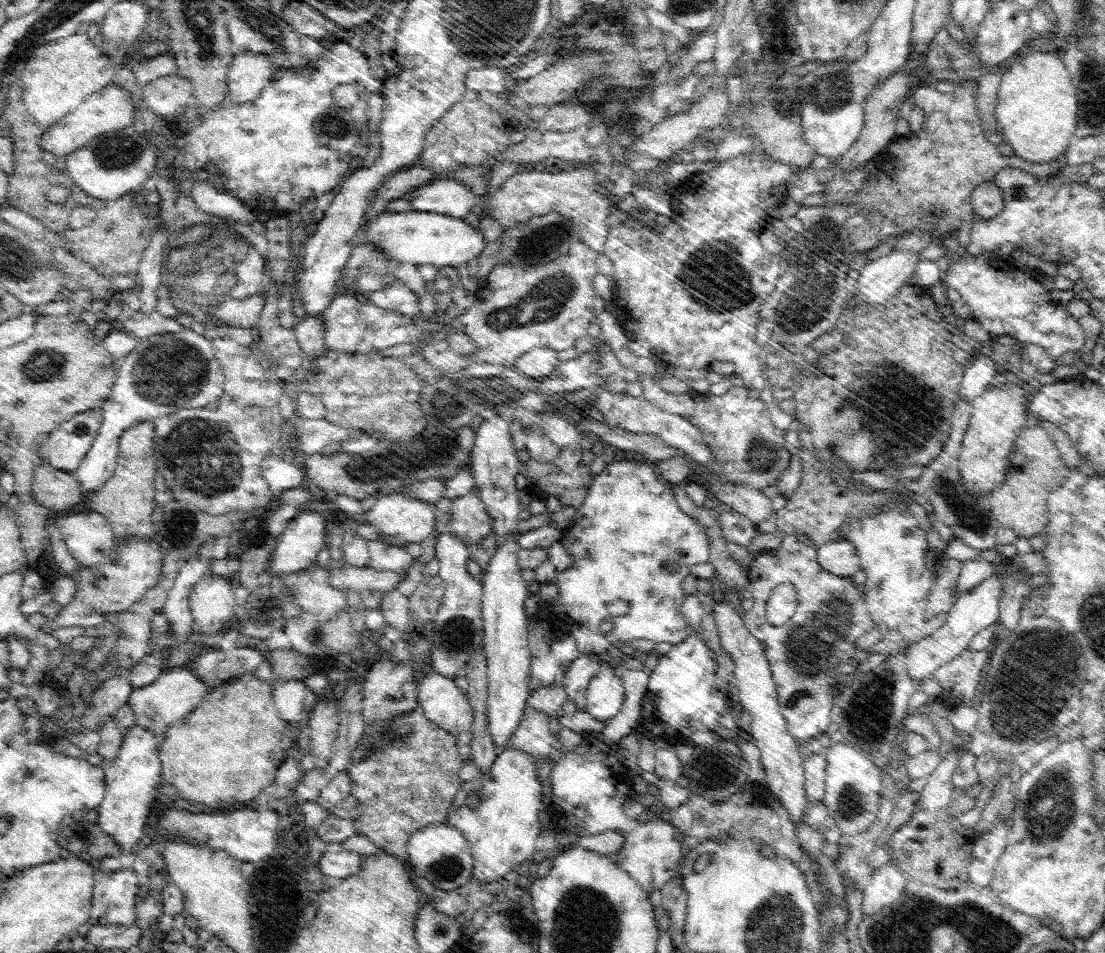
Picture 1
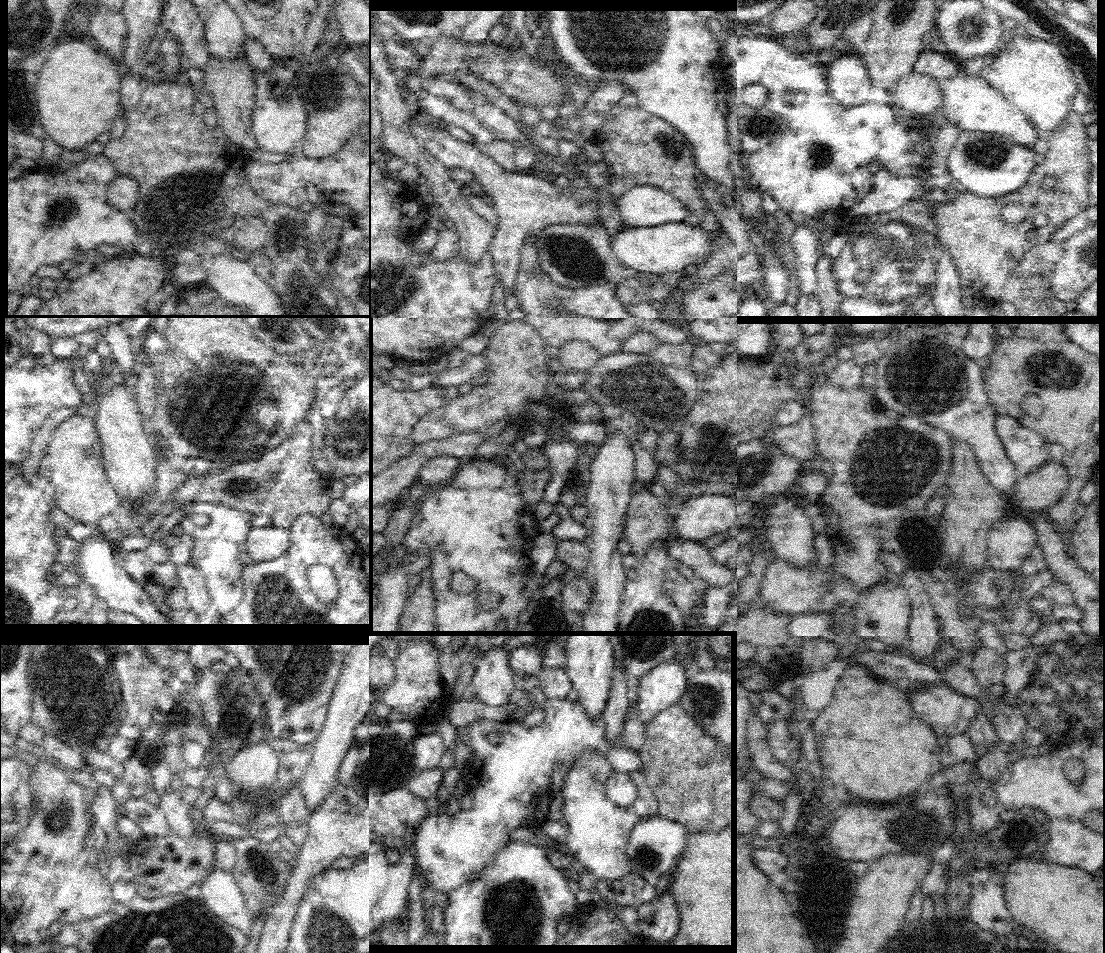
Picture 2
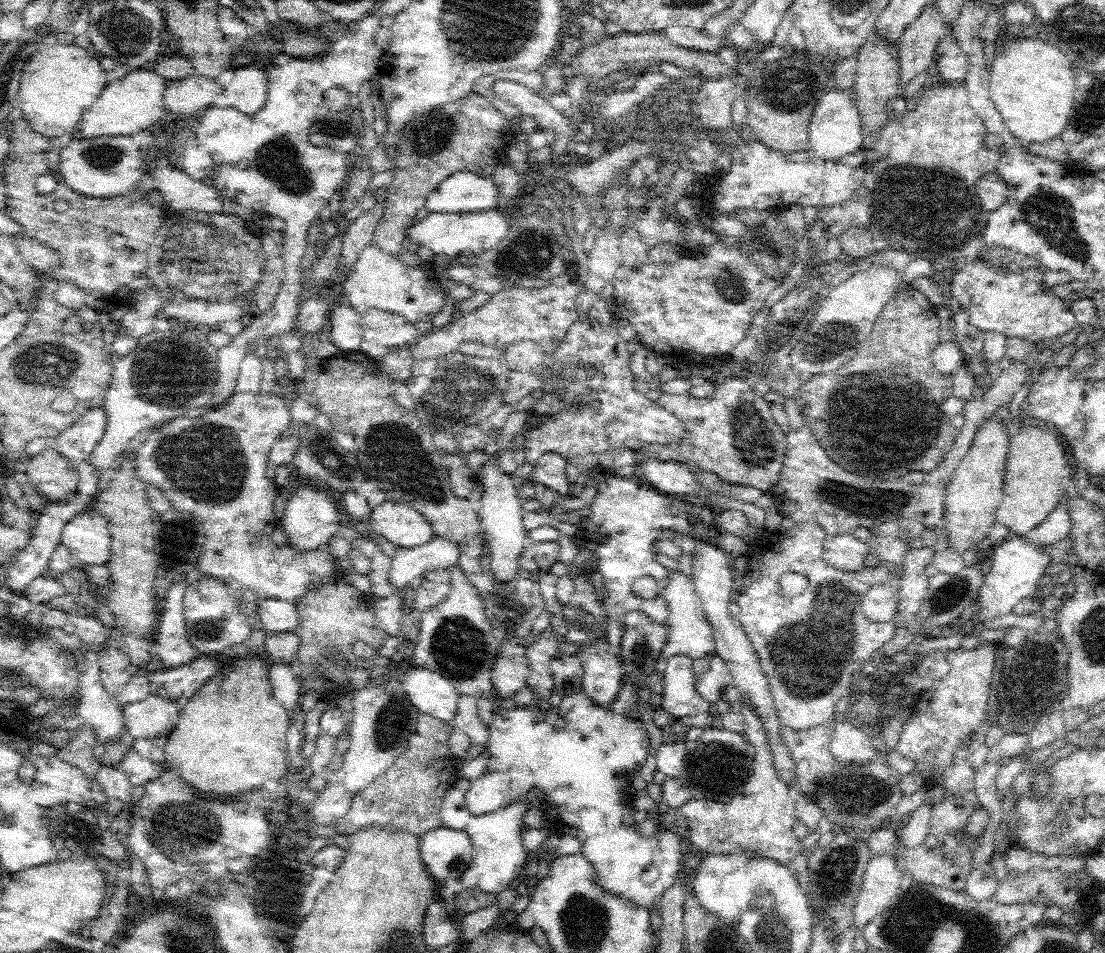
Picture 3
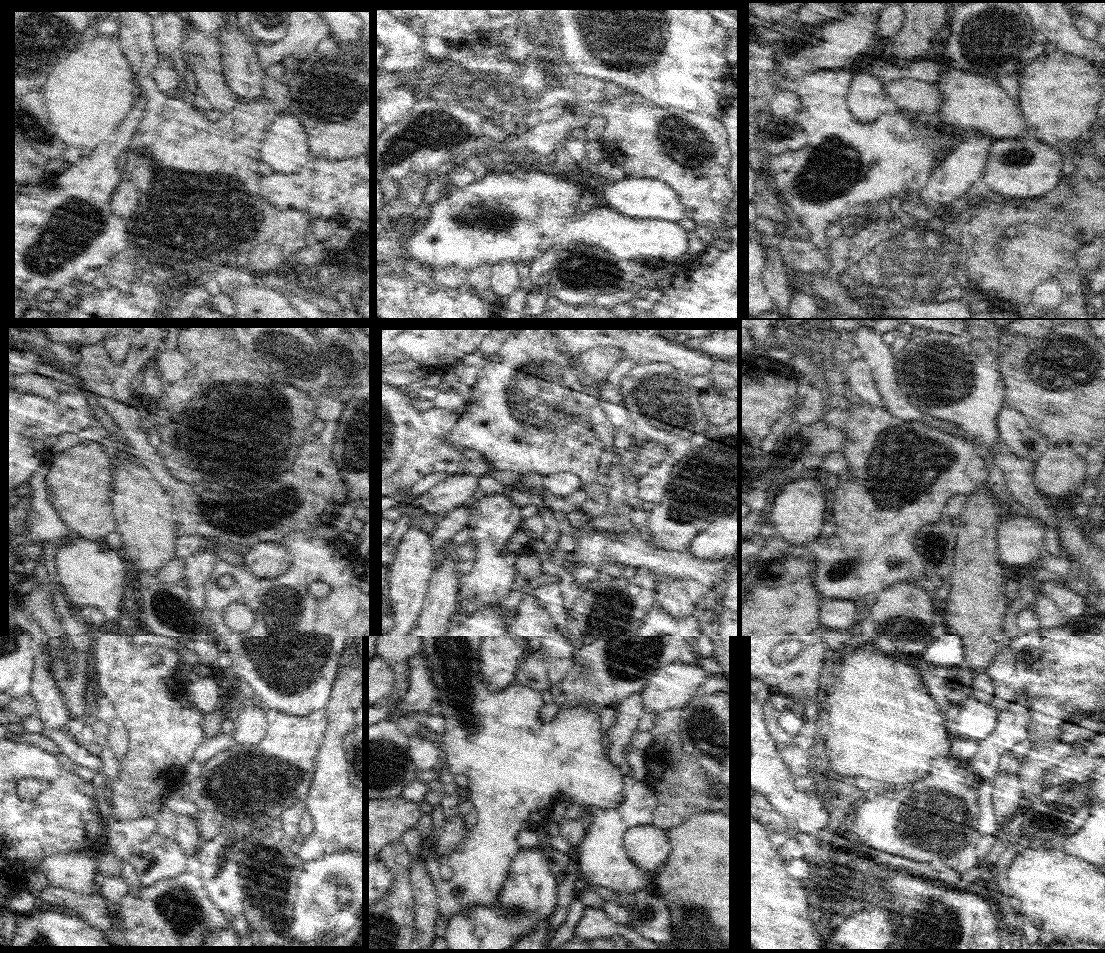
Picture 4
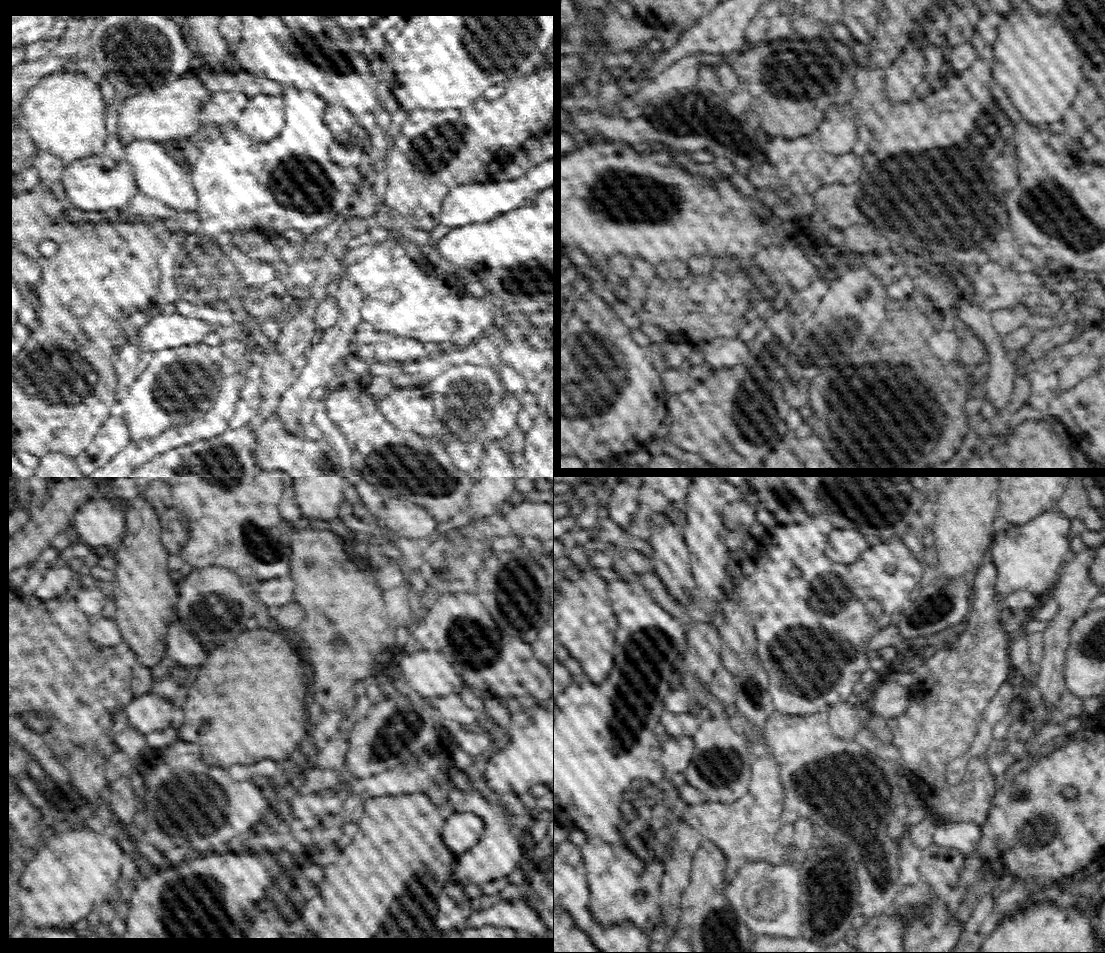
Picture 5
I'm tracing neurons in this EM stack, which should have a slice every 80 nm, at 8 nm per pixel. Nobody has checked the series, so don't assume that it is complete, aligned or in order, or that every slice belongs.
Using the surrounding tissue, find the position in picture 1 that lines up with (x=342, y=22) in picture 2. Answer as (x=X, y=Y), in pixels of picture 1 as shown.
(x=769, y=25)

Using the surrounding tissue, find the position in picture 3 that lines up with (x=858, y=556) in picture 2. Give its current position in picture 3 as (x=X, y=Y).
(x=239, y=550)

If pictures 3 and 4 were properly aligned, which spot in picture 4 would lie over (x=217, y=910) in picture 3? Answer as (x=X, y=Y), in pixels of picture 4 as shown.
(x=900, y=906)

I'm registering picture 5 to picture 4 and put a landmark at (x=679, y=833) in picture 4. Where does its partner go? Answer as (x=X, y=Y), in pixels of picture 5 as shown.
(x=426, y=821)

